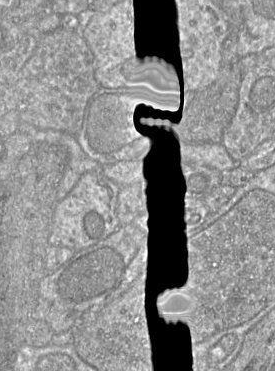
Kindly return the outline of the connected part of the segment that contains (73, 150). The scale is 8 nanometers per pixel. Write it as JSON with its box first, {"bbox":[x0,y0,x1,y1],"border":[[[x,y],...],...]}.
{"bbox":[18,121,102,201],"border":[[[20,121],[18,131],[29,135],[36,142],[62,144],[68,148],[69,162],[58,189],[58,201],[62,201],[70,193],[83,174],[92,171],[101,172],[102,165],[82,150],[76,135],[53,129],[41,130],[22,121]]]}

